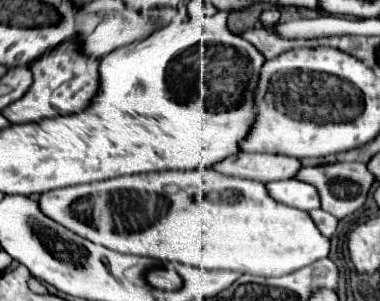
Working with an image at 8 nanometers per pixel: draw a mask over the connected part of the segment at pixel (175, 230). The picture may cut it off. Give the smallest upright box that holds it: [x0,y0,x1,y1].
[39,168,329,276]

